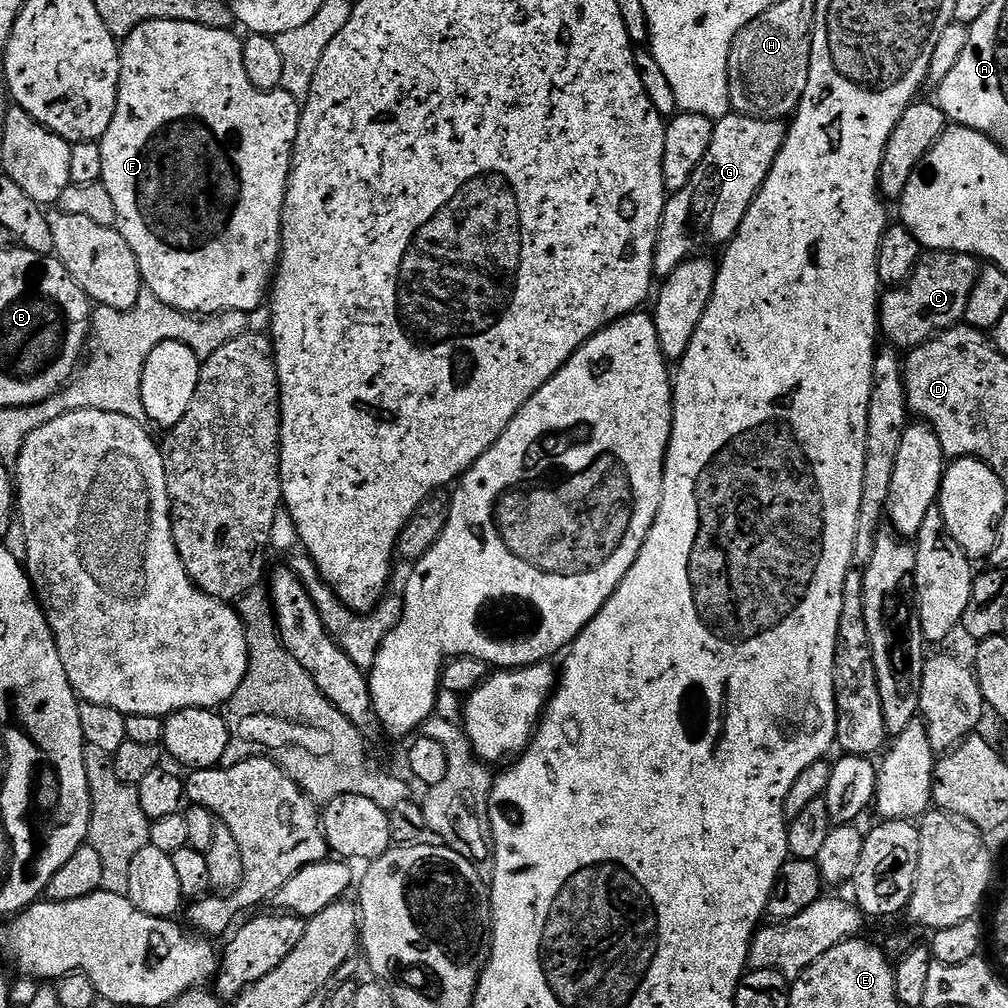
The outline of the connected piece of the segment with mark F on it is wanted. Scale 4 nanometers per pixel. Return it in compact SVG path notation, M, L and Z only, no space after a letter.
M151 20L135 28L129 36L123 37L120 50L120 89L116 95L114 118L110 122L104 137L98 141L102 150L102 182L106 186L106 190L110 190L110 199L114 202L114 210L118 210L116 227L119 228L122 238L126 238L126 242L130 242L130 250L134 250L134 258L138 258L143 287L151 295L158 297L162 302L166 302L166 306L174 306L174 310L191 312L194 316L213 316L216 312L225 312L226 310L238 310L239 312L252 314L255 313L255 308L263 300L265 303L280 262L280 223L282 222L282 210L284 209L284 199L288 189L288 175L292 172L292 153L296 151L296 139L298 138L298 126L300 125L300 113L302 111L301 101L295 100L289 92L283 90L263 92L258 90L258 86L254 86L254 82L250 82L250 78L246 78L246 62L242 62L244 40L241 37L236 37L234 33L235 31L226 28L211 28L194 22Z

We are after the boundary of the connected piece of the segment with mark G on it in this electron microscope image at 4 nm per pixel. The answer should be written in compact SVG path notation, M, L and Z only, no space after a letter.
M729 114L715 121L706 158L702 158L702 162L694 170L688 185L682 191L669 195L668 204L664 207L654 254L654 270L657 277L668 277L674 270L678 270L678 266L707 253L704 251L715 244L727 245L740 231L742 218L746 218L746 210L750 210L750 206L756 201L756 195L760 193L760 187L766 182L787 139L788 129L784 120L755 120L752 116Z

